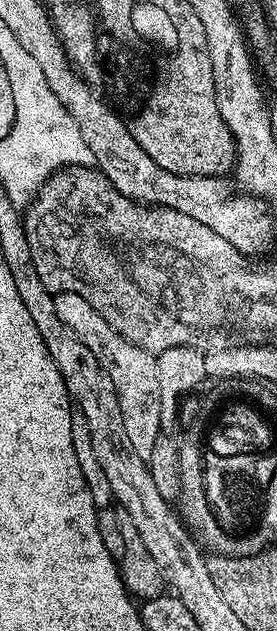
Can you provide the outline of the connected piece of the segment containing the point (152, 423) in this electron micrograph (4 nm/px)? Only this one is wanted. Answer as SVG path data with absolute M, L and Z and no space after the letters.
M65 292L54 295L57 316L61 316L61 324L97 356L101 367L109 374L116 388L117 400L120 401L121 417L125 422L125 431L129 435L137 456L148 459L153 449L153 440L157 437L160 427L161 376L159 375L159 360L156 355L142 350L141 347L127 342L85 300L85 296L77 296L77 292Z

